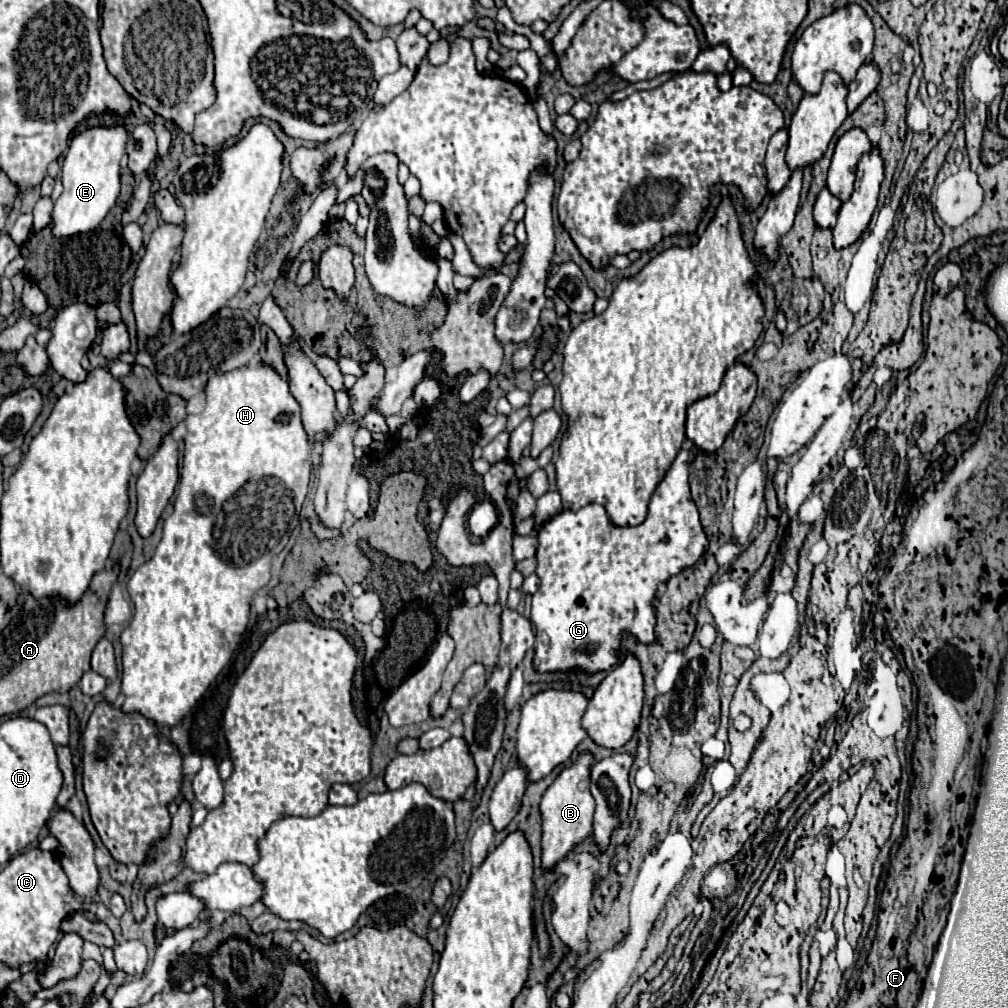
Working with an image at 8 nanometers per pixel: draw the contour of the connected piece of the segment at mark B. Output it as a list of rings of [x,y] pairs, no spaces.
[[[581,753],[577,763],[567,767],[559,773],[559,777],[553,781],[553,785],[545,791],[541,799],[541,815],[543,815],[543,855],[541,855],[541,869],[551,871],[555,865],[565,859],[577,843],[581,843],[585,837],[593,831],[593,811],[595,801],[591,799],[591,793],[587,791],[587,779],[589,769],[593,765],[593,755]]]

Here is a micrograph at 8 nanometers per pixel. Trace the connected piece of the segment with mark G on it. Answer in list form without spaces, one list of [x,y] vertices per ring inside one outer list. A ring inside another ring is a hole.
[[[687,441],[655,489],[649,501],[647,519],[639,527],[615,527],[599,505],[587,505],[579,511],[561,511],[541,527],[537,535],[537,577],[541,579],[541,585],[531,603],[531,623],[537,639],[533,657],[535,671],[585,671],[593,675],[619,663],[619,643],[625,633],[645,645],[657,641],[653,601],[659,583],[665,583],[671,575],[695,565],[709,545],[699,523],[697,505],[689,493],[689,459],[691,443]]]

